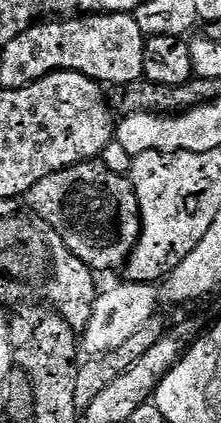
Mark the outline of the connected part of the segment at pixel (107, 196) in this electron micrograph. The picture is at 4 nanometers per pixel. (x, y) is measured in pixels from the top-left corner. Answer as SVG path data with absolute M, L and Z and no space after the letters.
M81 163L69 169L46 175L26 195L27 208L41 219L97 274L107 269L123 270L140 238L140 208L138 195L131 180L123 173L115 173L102 163Z

